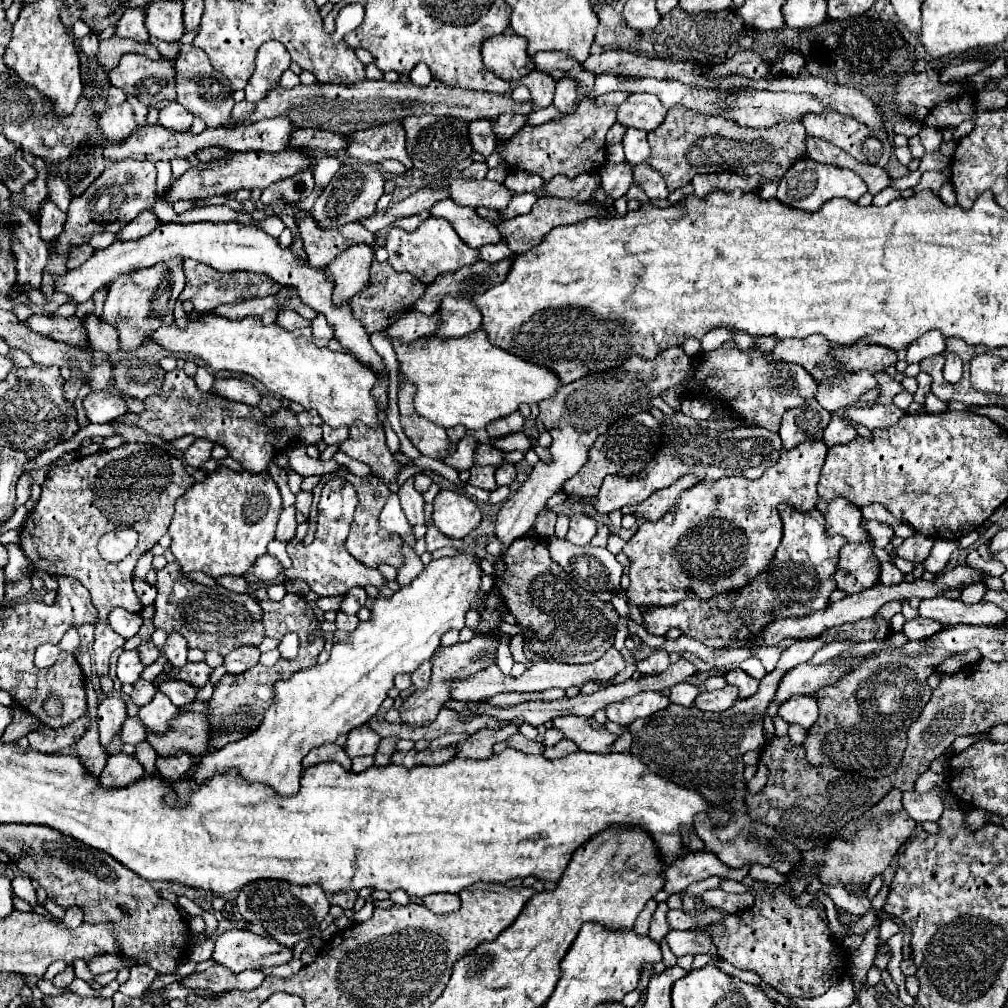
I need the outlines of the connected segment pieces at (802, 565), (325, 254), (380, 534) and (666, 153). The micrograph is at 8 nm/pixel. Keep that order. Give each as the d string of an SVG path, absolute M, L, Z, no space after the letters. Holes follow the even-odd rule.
M780 504L778 512L784 524L784 536L764 572L744 588L716 594L710 600L700 600L690 590L678 604L646 608L646 612L642 612L644 628L654 636L664 636L670 628L680 628L686 636L712 648L726 648L732 640L738 640L740 648L754 650L758 648L754 638L770 622L778 618L800 618L826 608L830 594L836 590L834 574L840 548L846 540L842 536L826 536L826 520L818 510L798 512L788 504Z
M298 210L294 214L296 226L302 236L304 250L308 254L310 266L324 268L330 264L342 250L354 246L354 244L368 244L374 246L376 238L372 232L362 228L358 222L346 224L342 228L320 228L310 212Z
M340 468L338 472L322 475L322 480L313 489L313 501L308 517L310 528L308 528L308 534L306 534L306 538L304 538L304 544L310 544L310 542L314 540L314 532L316 532L318 517L317 505L320 500L324 484L326 484L326 482L328 482L331 478L340 476L340 478L344 478L344 480L350 480L350 484L352 484L352 486L356 486L356 496L358 496L356 516L354 516L354 520L352 520L352 528L350 528L350 534L348 534L346 550L348 550L348 552L350 552L350 554L352 554L358 562L362 562L364 566L378 568L380 564L390 564L390 566L394 566L394 568L400 568L400 566L404 564L404 556L402 556L402 538L400 538L398 534L390 534L390 532L386 532L386 530L384 530L384 528L380 528L380 524L378 524L380 510L382 510L382 506L386 504L388 494L390 494L388 486L386 486L386 484L384 484L378 476L374 476L374 474L360 478L360 476L354 476L352 472L346 472L346 474L343 473L342 470L344 469L346 468ZM378 494L380 494L380 496L378 496Z
M682 106L668 110L668 116L662 122L662 126L648 132L648 142L652 148L652 154L646 160L646 164L662 174L670 193L690 184L694 174L708 174L708 172L730 170L730 172L748 174L748 176L762 174L764 182L770 178L780 178L796 160L800 160L806 154L806 130L802 128L800 122L780 122L772 128L742 128L736 122L724 120L720 116L704 116L698 112L690 112Z

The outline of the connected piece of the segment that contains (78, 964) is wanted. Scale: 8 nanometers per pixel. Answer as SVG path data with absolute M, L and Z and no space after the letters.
M77 959L74 961L73 966L76 978L80 978L88 983L93 982L93 974L89 970L88 965L85 961Z

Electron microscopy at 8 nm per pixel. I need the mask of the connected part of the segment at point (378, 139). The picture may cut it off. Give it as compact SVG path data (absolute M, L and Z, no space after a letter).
M392 120L388 124L380 124L362 132L352 132L348 134L348 138L350 138L350 148L346 148L348 156L372 164L394 158L402 162L406 168L412 168L412 160L406 152L406 132L400 120Z

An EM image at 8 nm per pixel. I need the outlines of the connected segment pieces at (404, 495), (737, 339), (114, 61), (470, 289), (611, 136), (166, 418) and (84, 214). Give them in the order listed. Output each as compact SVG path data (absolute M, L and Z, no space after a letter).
M408 478L408 480L400 486L400 490L398 490L398 498L400 498L402 510L406 512L408 522L410 522L412 526L416 526L416 524L424 524L424 510L422 510L422 506L424 506L424 498L422 498L420 492L416 492L412 478Z
M734 330L732 342L734 342L740 350L748 350L748 348L752 348L752 344L756 342L756 338L748 336L748 334L746 334L746 332L742 332L742 330Z
M112 36L108 40L102 40L100 42L100 48L96 52L100 64L106 68L106 70L112 70L118 66L122 54L142 54L150 60L160 60L160 54L156 50L154 44L146 42L136 42L136 40L128 40L128 38L120 38L120 36Z
M510 254L508 258L500 262L476 262L472 266L460 268L452 274L442 274L434 284L426 288L426 294L418 304L414 304L414 310L432 316L438 312L440 302L444 296L458 296L458 298L472 298L474 294L482 294L490 290L494 284L502 284L508 276L508 270L512 266L516 254Z
M616 122L616 124L608 130L608 134L606 134L606 144L608 144L608 146L610 146L610 144L618 144L618 142L624 138L624 132L626 132L626 128Z
M184 370L166 372L162 388L144 400L146 410L142 414L126 414L114 422L140 426L150 434L156 434L164 440L176 440L186 434L194 434L196 438L206 438L214 444L220 444L228 450L228 454L244 466L250 474L260 474L268 468L268 462L288 446L290 436L296 436L300 424L292 410L282 408L272 418L264 416L256 406L230 402L216 394L204 394L196 388L194 380L184 374Z
M118 160L112 162L110 168L106 168L106 172L78 198L72 200L68 214L66 214L66 222L64 222L64 230L58 236L58 242L54 248L50 248L50 260L46 266L46 272L42 274L42 284L40 290L46 296L46 304L42 306L44 314L56 314L56 310L66 304L70 298L66 294L60 294L54 290L54 280L62 274L68 272L66 268L66 260L68 260L68 252L70 248L78 246L78 244L86 244L88 238L96 232L118 232L122 230L130 220L134 220L134 216L138 212L142 212L144 208L152 208L154 214L166 224L166 222L204 222L204 220L212 220L212 222L242 222L242 224L254 224L252 214L244 212L236 212L228 206L204 206L204 208L194 208L188 210L184 214L176 214L172 210L172 206L168 202L160 202L158 200L158 192L156 192L156 170L152 162L138 162L138 160Z

